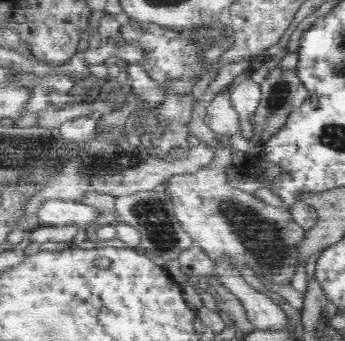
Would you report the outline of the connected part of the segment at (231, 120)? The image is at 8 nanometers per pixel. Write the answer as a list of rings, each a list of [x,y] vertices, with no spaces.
[[[230,91],[215,95],[206,108],[204,122],[217,136],[230,138],[240,130],[238,112],[231,104]]]

